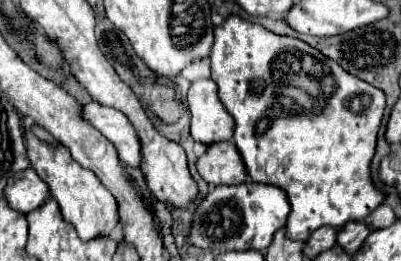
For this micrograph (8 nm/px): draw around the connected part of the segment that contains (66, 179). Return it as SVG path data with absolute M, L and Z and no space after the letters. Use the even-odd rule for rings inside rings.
M23 125L23 131L25 131L25 145L27 145L27 157L31 161L31 167L49 185L51 197L57 199L63 219L67 223L71 223L77 229L79 237L85 241L93 239L95 235L109 235L117 227L115 197L101 185L101 181L95 177L95 173L81 167L71 157L67 147L63 147L61 143L53 147L51 143L41 141L39 137L35 137L31 133L31 129L27 125Z

